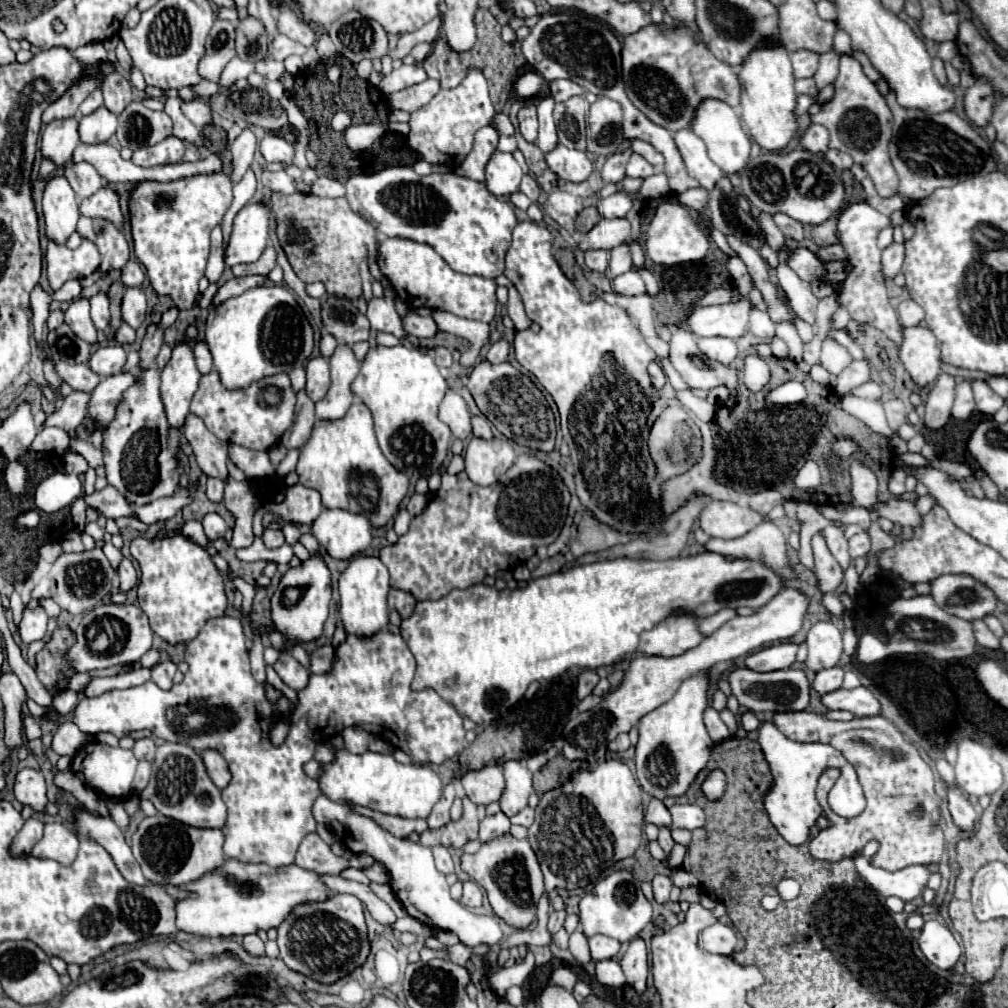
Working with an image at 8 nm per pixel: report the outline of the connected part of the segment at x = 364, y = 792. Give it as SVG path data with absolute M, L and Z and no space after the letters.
M345 748L335 750L333 762L321 764L317 782L321 794L333 802L365 806L401 818L427 818L435 802L441 798L441 780L429 766L399 764L391 754L377 754L371 750L363 754L353 754Z

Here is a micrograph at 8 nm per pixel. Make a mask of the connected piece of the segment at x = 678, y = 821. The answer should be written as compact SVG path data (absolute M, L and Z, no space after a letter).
M675 804L669 812L673 816L673 828L697 830L705 826L705 812L697 804Z

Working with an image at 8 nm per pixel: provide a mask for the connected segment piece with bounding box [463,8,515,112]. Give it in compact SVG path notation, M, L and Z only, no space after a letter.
M479 8L475 14L475 24L477 24L477 44L471 52L463 54L463 78L471 66L477 66L487 78L489 94L491 94L495 110L503 112L505 106L509 104L509 92L511 92L513 74L515 74L515 52L511 44L505 44L501 40L501 24L491 16L489 10Z

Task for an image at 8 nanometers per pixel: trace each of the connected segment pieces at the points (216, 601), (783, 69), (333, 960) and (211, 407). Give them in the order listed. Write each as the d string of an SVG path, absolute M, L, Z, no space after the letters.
M183 534L161 540L147 540L139 536L131 542L129 550L141 566L137 590L141 610L147 614L151 630L169 644L193 640L209 618L223 616L227 610L223 574L217 570L207 550Z
M783 46L775 48L757 48L741 64L739 70L741 82L741 118L749 128L753 140L765 152L781 152L789 146L791 138L797 134L799 124L795 116L797 94L795 94L795 76L789 60L789 52Z
M333 894L327 902L315 902L307 906L299 906L299 910L293 910L287 916L287 922L279 926L277 930L279 938L279 952L281 960L293 970L299 972L307 978L313 978L319 984L333 984L347 974L351 974L355 968L363 966L367 956L369 956L369 938L367 938L367 926L365 926L365 916L363 916L363 902L351 894Z
M217 372L201 376L199 390L193 396L191 412L197 414L205 426L223 442L247 446L251 450L269 450L293 422L295 392L287 374L275 374L253 382L247 390L227 390Z

